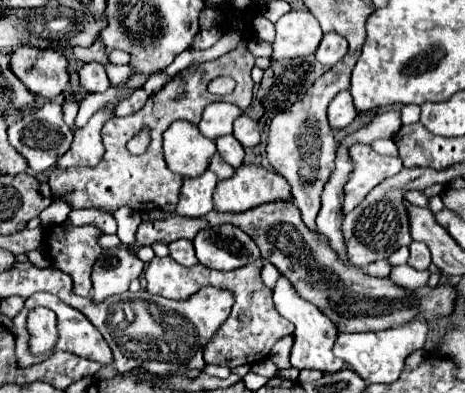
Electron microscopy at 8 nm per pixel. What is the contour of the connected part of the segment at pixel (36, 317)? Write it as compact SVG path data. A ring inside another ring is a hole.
M36 307L28 315L28 349L32 355L44 355L54 349L58 343L58 329L56 329L56 317L46 307Z

